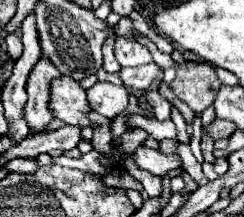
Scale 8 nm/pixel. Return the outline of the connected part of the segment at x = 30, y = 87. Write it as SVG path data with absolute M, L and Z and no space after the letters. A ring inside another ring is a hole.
M44 57L30 71L30 77L26 83L28 101L24 105L24 119L32 135L44 133L46 125L54 119L54 113L50 109L50 83L58 75L60 71Z

